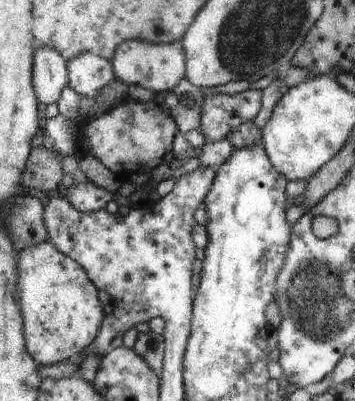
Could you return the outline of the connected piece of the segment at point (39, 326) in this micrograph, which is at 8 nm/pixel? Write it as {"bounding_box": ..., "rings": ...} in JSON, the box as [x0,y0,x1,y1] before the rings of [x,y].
{"bounding_box":[16,242,104,365],"rings":[[[52,242],[32,245],[18,253],[16,297],[22,313],[25,348],[38,365],[69,360],[95,341],[104,319],[96,293],[96,286],[84,268]]]}

